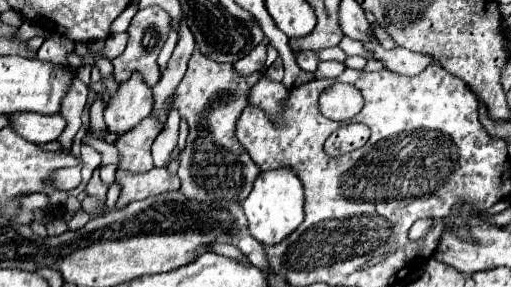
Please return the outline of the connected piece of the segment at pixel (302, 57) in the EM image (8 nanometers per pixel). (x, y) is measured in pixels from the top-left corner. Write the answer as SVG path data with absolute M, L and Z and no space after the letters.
M299 52L297 54L297 64L307 70L307 72L315 72L317 66L319 66L319 58L317 58L317 52Z

